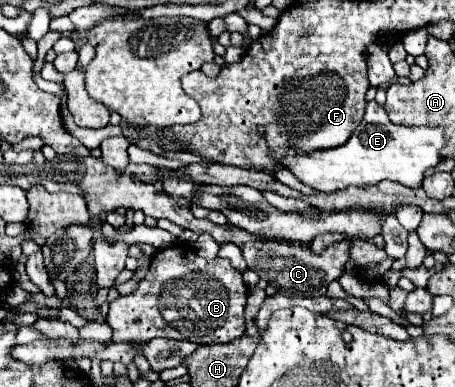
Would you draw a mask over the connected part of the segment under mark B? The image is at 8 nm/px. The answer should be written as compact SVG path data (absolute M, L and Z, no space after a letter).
M171 246L165 250L157 250L151 258L151 266L147 276L139 282L135 294L119 296L109 304L107 324L113 328L113 342L127 340L135 344L147 344L153 338L173 338L173 340L189 340L195 344L225 344L245 334L243 312L245 312L247 286L241 278L241 272L231 266L227 258L205 260L189 246Z

